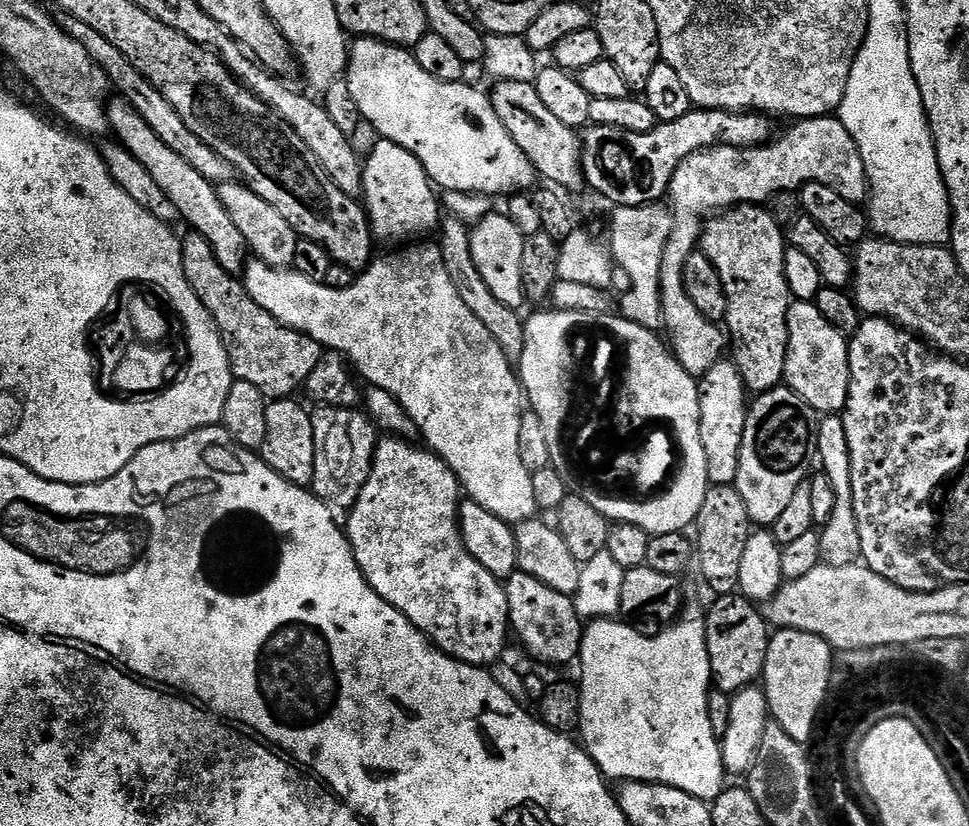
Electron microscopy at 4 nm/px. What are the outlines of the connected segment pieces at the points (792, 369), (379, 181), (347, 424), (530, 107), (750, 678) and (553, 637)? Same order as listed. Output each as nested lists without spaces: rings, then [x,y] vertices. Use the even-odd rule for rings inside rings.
[[[797,300],[788,307],[788,349],[783,383],[794,394],[798,394],[798,398],[802,398],[802,402],[806,402],[817,414],[840,414],[844,411],[850,390],[848,341],[849,337],[840,333],[823,317],[815,302]]]
[[[383,138],[377,141],[371,145],[363,161],[362,200],[373,237],[377,241],[388,240],[388,246],[394,248],[433,233],[439,227],[442,206],[428,172],[417,156],[410,154],[401,144]]]
[[[317,407],[312,412],[314,426],[314,478],[310,491],[330,510],[330,518],[338,525],[347,525],[350,514],[358,502],[358,494],[362,494],[362,486],[366,486],[366,478],[370,478],[372,459],[378,443],[378,429],[363,411],[356,408]]]
[[[505,80],[495,85],[496,89],[490,92],[490,103],[494,114],[498,114],[498,118],[502,122],[502,126],[506,126],[506,130],[510,134],[510,138],[514,138],[514,142],[518,142],[518,150],[522,150],[522,154],[526,154],[526,158],[536,167],[537,177],[543,178],[544,176],[549,185],[555,186],[557,189],[565,190],[569,188],[570,191],[576,192],[579,188],[585,187],[584,173],[580,170],[580,150],[582,147],[582,140],[579,135],[570,126],[564,125],[562,122],[558,122],[558,118],[554,118],[554,114],[550,114],[550,110],[546,110],[546,106],[542,103],[542,98],[538,98],[538,90],[536,89],[535,83],[527,82],[525,80]]]
[[[739,594],[717,596],[711,601],[712,609],[707,609],[704,617],[706,626],[706,650],[710,654],[710,670],[715,691],[735,694],[744,688],[751,688],[763,677],[766,666],[766,654],[770,639],[770,625],[764,613],[751,600]]]
[[[517,570],[510,574],[510,578],[503,581],[506,602],[508,603],[508,623],[511,631],[524,643],[524,648],[536,660],[544,664],[572,664],[577,663],[580,654],[580,640],[584,636],[585,625],[575,609],[573,597],[558,594],[558,590],[550,590],[546,582],[538,582],[538,578],[530,578],[530,574]]]

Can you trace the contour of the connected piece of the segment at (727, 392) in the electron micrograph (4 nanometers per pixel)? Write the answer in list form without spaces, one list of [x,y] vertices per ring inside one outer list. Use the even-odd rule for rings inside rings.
[[[722,358],[705,376],[699,377],[700,385],[700,433],[702,450],[706,452],[706,470],[709,485],[735,485],[738,462],[742,450],[742,434],[746,430],[746,418],[750,396],[744,387],[744,379],[731,359]]]

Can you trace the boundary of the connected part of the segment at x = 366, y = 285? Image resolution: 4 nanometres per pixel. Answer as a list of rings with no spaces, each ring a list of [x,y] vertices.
[[[416,242],[411,246],[389,251],[389,256],[384,256],[381,260],[373,259],[368,267],[353,279],[348,289],[331,289],[324,283],[310,282],[310,278],[302,278],[302,274],[297,272],[271,268],[269,264],[263,264],[255,258],[249,259],[245,263],[242,283],[248,289],[248,296],[254,298],[254,302],[258,302],[258,306],[262,306],[262,310],[266,310],[276,321],[285,324],[288,328],[305,332],[310,338],[314,338],[314,342],[320,344],[321,349],[343,356],[345,361],[358,373],[361,381],[369,380],[367,383],[371,387],[386,390],[386,394],[394,397],[402,406],[402,410],[406,410],[406,414],[414,422],[419,439],[424,439],[425,441],[421,441],[444,460],[446,466],[450,466],[452,473],[459,478],[461,489],[466,493],[467,499],[478,502],[478,506],[486,506],[486,510],[490,510],[490,514],[515,526],[522,523],[523,520],[533,519],[538,512],[534,502],[532,473],[526,470],[526,466],[522,466],[522,458],[518,455],[518,426],[522,409],[526,404],[520,377],[513,361],[506,358],[502,346],[498,346],[498,342],[494,342],[490,330],[486,330],[486,326],[482,326],[482,322],[478,322],[478,318],[474,318],[474,314],[470,314],[466,302],[462,302],[462,298],[458,298],[458,290],[454,290],[454,282],[450,282],[450,274],[446,274],[446,262],[442,262],[439,247],[435,243],[424,243],[428,242]]]

